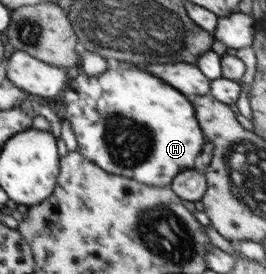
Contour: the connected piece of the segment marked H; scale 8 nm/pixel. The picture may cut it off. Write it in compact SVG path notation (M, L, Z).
M110 64L97 76L74 73L65 88L63 104L65 120L71 123L79 153L111 174L132 178L149 186L169 186L177 174L197 167L198 157L207 141L199 126L193 103L169 83L139 66Z

